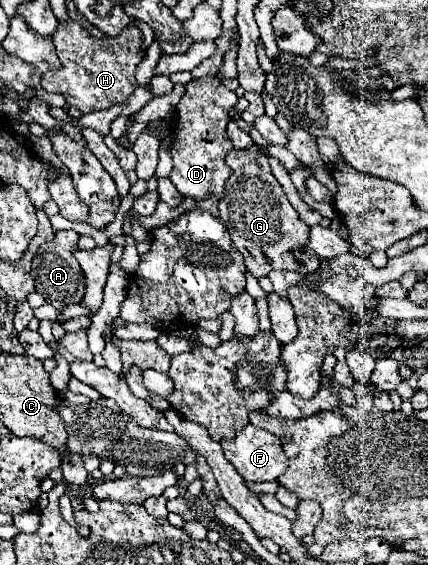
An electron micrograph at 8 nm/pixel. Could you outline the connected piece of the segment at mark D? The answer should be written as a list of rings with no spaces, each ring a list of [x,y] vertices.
[[[200,78],[192,80],[186,88],[186,94],[180,98],[176,112],[178,118],[172,126],[174,144],[170,154],[174,158],[174,168],[170,174],[172,184],[178,188],[182,196],[190,196],[194,200],[202,200],[208,194],[222,198],[224,182],[230,178],[232,170],[224,162],[226,154],[234,148],[226,136],[226,124],[230,120],[228,110],[238,102],[238,96],[224,88],[218,78]]]

